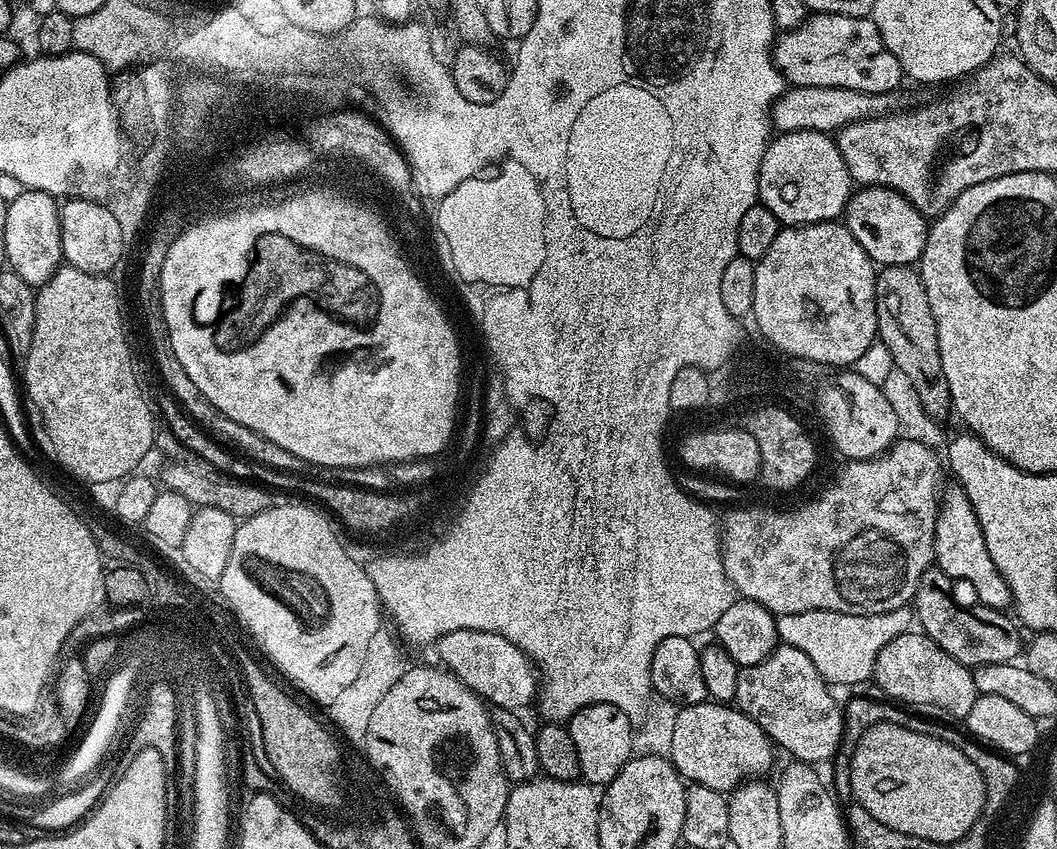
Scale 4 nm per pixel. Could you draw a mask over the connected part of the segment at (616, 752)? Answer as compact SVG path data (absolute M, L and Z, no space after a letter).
M591 704L573 714L566 727L574 740L578 754L580 776L593 786L606 786L626 766L634 755L632 728L634 721L618 706Z

